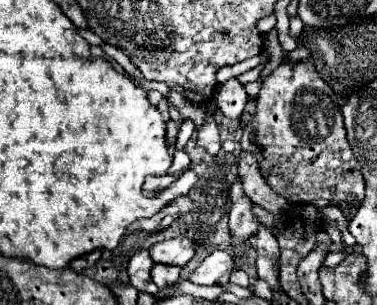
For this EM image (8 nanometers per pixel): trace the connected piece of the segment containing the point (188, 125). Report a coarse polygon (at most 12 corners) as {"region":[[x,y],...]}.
{"region":[[192,120],[182,122],[175,144],[184,149],[194,131]]}

